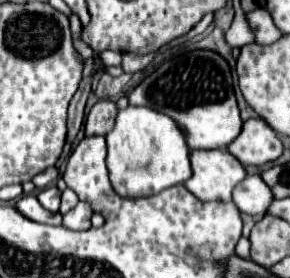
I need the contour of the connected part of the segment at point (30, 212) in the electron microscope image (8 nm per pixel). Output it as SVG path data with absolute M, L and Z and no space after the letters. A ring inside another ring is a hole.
M26 194L18 200L16 208L26 216L26 218L42 223L42 224L52 224L52 226L57 226L62 223L62 215L60 212L48 212L46 208L42 207L42 204L38 201L38 198L34 194Z

